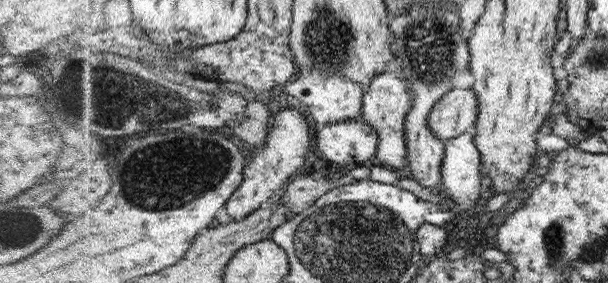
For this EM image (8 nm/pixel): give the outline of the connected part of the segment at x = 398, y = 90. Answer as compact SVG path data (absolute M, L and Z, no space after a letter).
M395 71L378 73L365 90L362 113L364 120L378 133L378 150L375 156L381 165L398 171L405 167L409 151L406 149L404 121L412 106L409 84L395 76Z

